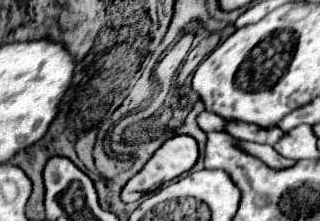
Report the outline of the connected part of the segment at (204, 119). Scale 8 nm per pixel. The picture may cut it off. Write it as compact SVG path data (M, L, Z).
M202 111L198 117L196 117L199 127L205 132L221 131L226 128L227 122L224 117L216 115L216 113L210 113L210 111Z

